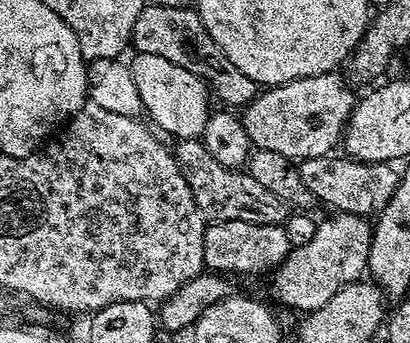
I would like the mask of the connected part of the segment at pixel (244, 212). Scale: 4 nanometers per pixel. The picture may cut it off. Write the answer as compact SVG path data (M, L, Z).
M184 139L175 146L176 160L180 162L180 170L190 183L190 191L194 195L194 203L198 203L198 211L209 222L213 221L245 221L246 223L262 223L278 225L287 219L290 209L278 195L273 195L258 183L246 171L227 169L206 151L203 140Z

